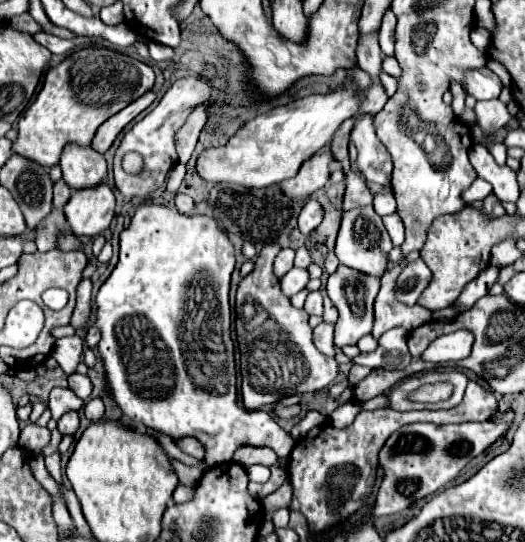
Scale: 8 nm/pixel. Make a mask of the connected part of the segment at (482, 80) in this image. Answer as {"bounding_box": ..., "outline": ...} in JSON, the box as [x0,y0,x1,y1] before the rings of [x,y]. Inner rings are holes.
{"bounding_box":[463,67,503,99],"outline":[[[481,67],[481,69],[469,71],[469,75],[465,77],[463,87],[475,99],[495,99],[495,97],[499,97],[503,85],[501,85],[499,77],[491,69]]]}

